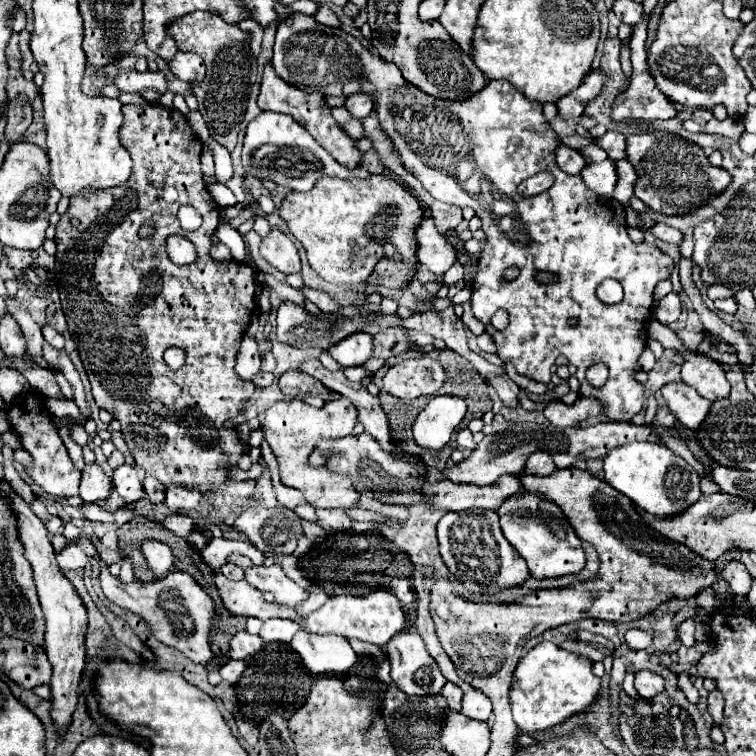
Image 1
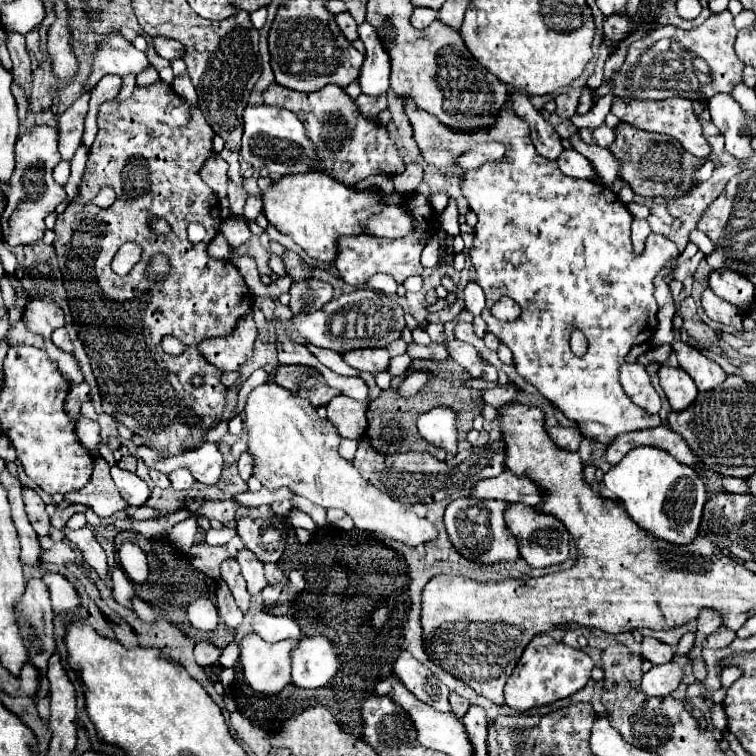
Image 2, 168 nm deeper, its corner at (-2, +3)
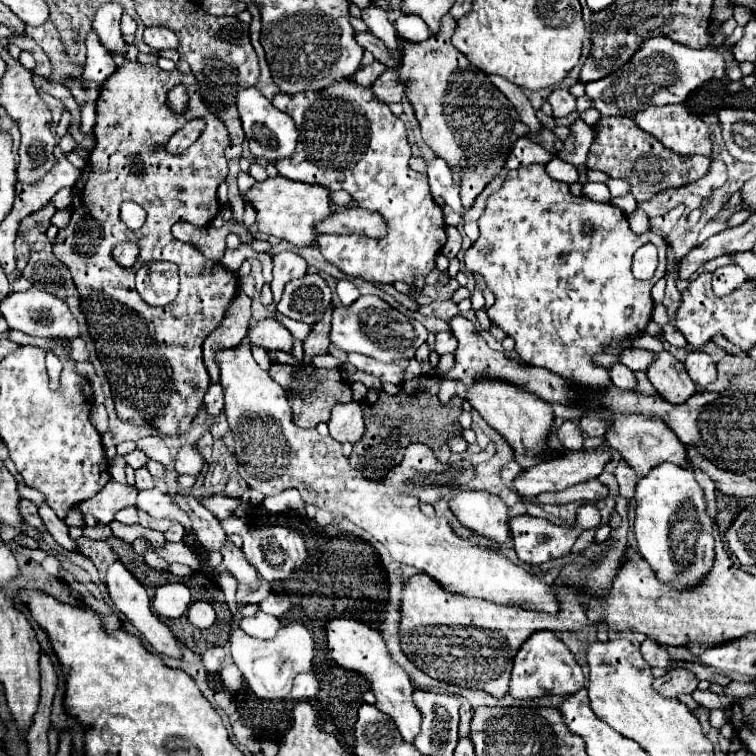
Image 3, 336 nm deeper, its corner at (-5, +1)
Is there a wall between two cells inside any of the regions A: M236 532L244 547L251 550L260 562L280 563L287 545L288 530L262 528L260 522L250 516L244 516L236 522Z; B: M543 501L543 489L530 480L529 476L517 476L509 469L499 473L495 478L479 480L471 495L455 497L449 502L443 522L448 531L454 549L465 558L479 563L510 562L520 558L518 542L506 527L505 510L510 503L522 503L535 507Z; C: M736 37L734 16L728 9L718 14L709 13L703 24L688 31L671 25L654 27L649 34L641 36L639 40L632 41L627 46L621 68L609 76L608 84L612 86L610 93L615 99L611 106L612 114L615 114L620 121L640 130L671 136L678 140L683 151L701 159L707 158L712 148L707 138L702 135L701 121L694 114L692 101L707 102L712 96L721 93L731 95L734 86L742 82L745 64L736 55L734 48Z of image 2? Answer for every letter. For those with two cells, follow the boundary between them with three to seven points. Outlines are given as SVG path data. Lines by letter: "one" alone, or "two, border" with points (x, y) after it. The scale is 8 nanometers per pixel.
A: one
B: two, border (470, 495), (476, 498), (502, 499), (509, 503)
C: two, border (615, 100), (656, 100), (673, 95), (687, 97), (692, 100)

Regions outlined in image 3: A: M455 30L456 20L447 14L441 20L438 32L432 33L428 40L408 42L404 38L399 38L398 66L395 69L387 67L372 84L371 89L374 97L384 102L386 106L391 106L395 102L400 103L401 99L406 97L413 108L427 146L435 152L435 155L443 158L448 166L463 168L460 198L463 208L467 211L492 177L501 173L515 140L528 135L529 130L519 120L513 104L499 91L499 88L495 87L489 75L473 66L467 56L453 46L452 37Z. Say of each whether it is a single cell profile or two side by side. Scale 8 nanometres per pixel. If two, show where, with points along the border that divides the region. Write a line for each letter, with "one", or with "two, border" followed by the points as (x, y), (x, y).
A: two, border (395, 69), (395, 73), (404, 85), (404, 96)

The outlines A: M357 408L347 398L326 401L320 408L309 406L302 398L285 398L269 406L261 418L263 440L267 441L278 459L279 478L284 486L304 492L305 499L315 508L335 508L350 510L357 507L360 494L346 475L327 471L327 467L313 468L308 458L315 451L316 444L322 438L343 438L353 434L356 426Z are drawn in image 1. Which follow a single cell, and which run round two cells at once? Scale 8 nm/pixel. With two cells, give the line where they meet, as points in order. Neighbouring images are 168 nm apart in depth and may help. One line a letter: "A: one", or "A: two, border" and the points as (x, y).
A: one

